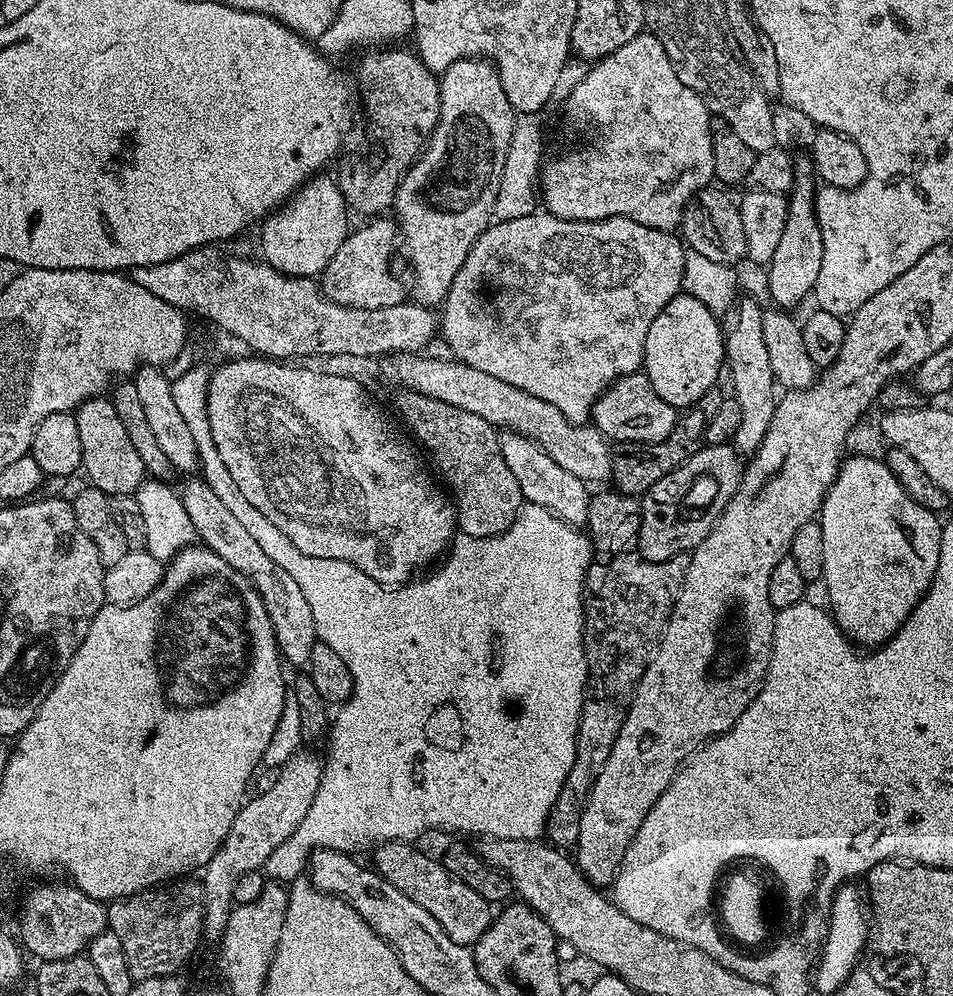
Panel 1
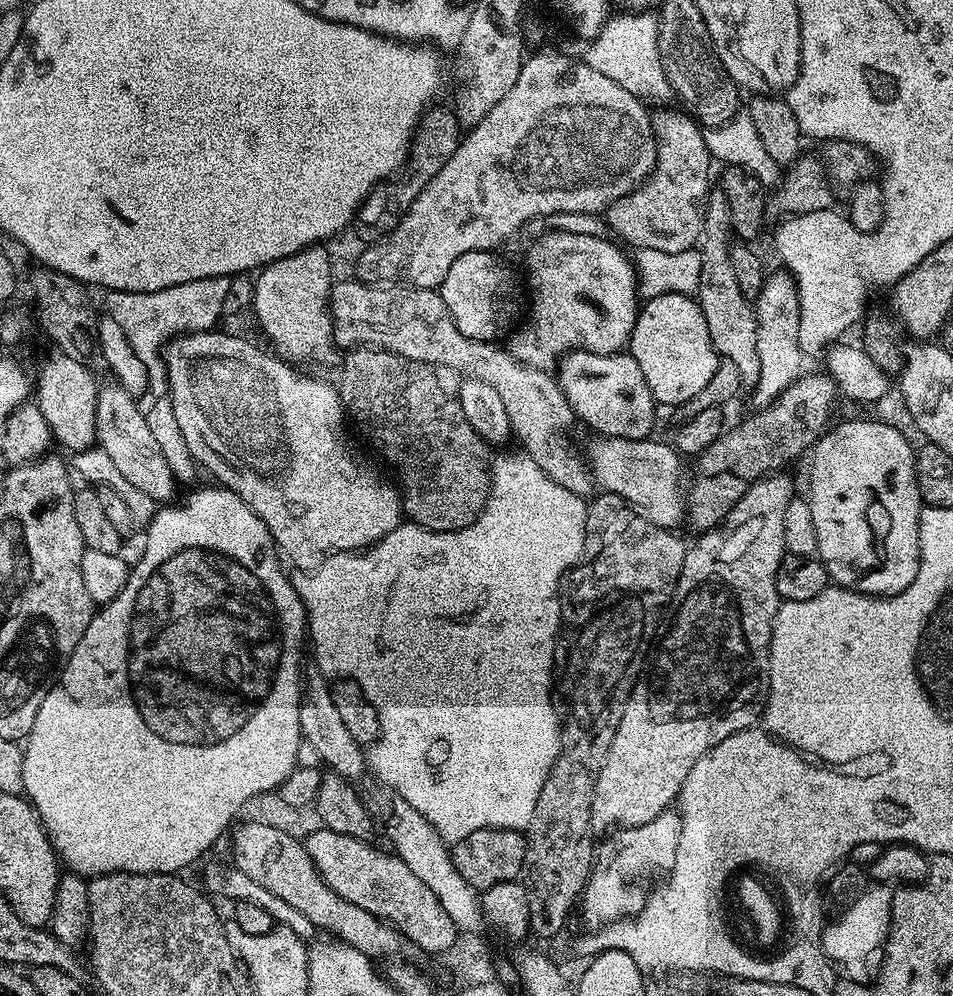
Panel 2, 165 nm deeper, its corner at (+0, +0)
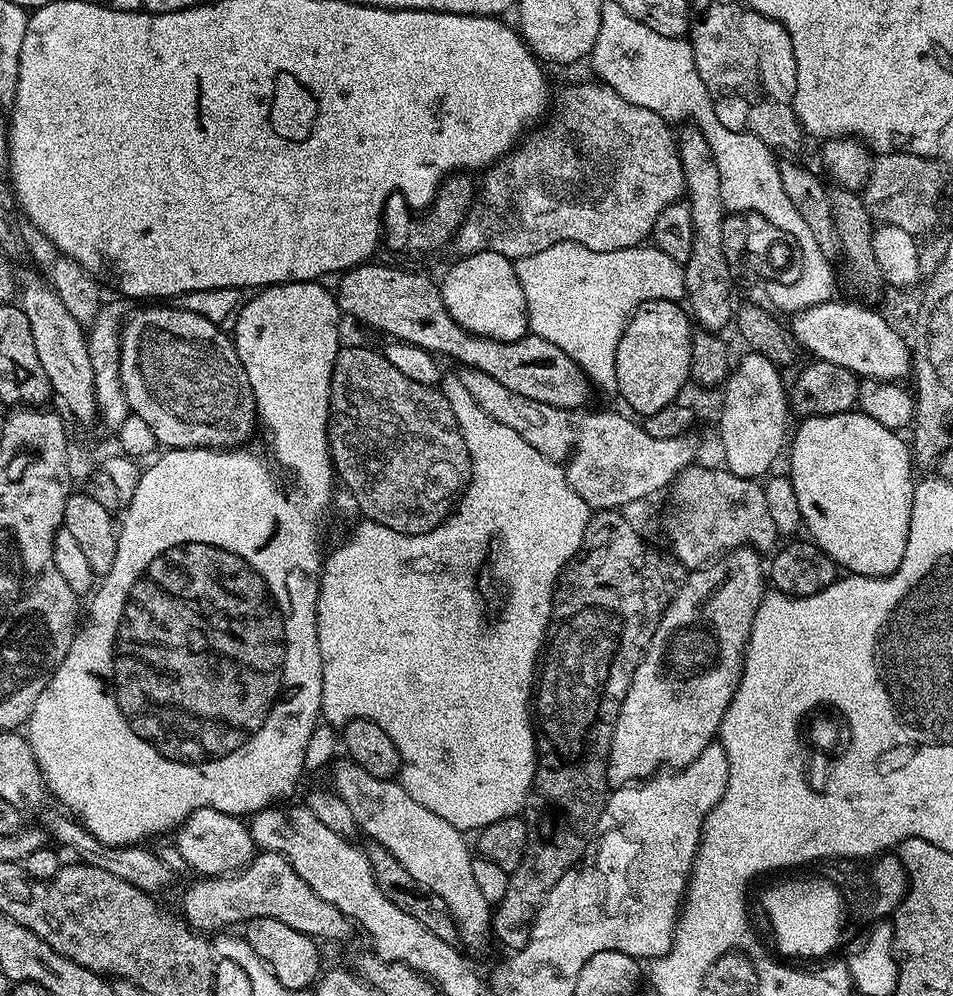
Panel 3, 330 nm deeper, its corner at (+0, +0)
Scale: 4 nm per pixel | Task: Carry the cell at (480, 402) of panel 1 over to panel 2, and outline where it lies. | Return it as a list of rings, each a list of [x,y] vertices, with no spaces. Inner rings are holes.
[[[600,436],[596,438],[596,441],[592,444],[592,449],[586,452],[586,463],[589,468],[592,469],[592,478],[597,485],[600,484],[608,492],[613,492],[613,497],[619,498],[632,505],[636,511],[641,512],[646,519],[650,522],[654,522],[654,526],[659,528],[667,528],[669,530],[675,529],[677,526],[675,524],[683,525],[686,520],[686,488],[685,485],[680,485],[680,479],[684,476],[684,468],[680,463],[682,463],[682,457],[679,452],[676,451],[675,447],[671,443],[663,444],[662,441],[656,440],[657,438],[649,438],[646,440],[631,440],[630,438],[614,438],[613,436]]]

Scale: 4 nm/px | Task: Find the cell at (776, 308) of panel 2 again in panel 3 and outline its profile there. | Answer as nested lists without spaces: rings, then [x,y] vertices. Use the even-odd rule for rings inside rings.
[[[749,351],[747,355],[737,364],[735,361],[722,385],[720,448],[724,451],[723,467],[744,480],[754,480],[767,477],[780,451],[781,456],[785,451],[790,436],[790,400],[777,364],[758,352]]]

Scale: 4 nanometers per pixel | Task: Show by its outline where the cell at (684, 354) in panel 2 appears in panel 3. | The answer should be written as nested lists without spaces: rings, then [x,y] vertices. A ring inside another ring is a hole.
[[[674,300],[642,302],[628,320],[618,342],[616,392],[637,417],[649,416],[654,410],[662,410],[662,406],[677,403],[679,396],[676,395],[683,390],[684,383],[689,383],[694,324],[689,313],[680,307]]]

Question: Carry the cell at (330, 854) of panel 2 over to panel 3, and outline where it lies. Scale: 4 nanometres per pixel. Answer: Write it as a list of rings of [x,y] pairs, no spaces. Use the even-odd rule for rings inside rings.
[[[261,851],[253,855],[252,861],[239,872],[196,878],[185,890],[180,908],[188,927],[201,934],[227,929],[224,928],[227,924],[240,926],[254,918],[278,918],[278,922],[286,922],[286,926],[321,941],[344,940],[354,931],[347,916],[330,902],[323,901],[299,877],[290,861],[274,852]]]

